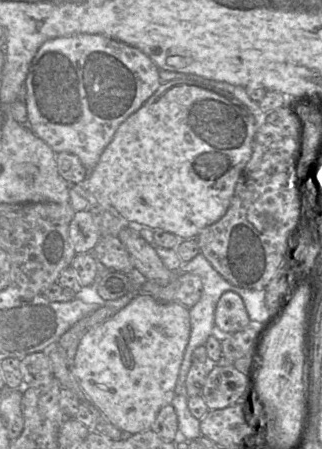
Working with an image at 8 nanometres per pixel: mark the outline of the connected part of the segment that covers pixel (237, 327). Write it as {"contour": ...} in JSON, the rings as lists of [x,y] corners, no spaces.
{"contour":[[[231,291],[224,292],[215,308],[216,328],[222,334],[231,334],[244,330],[250,322],[241,296]]]}

